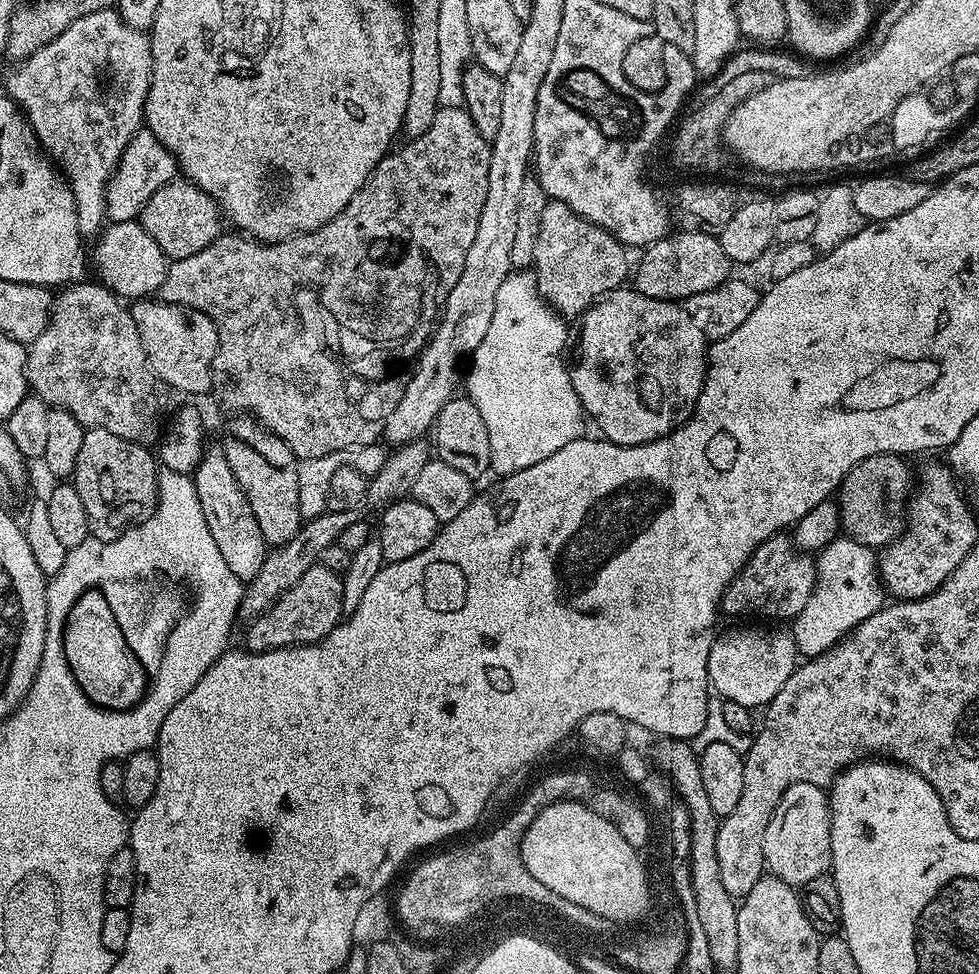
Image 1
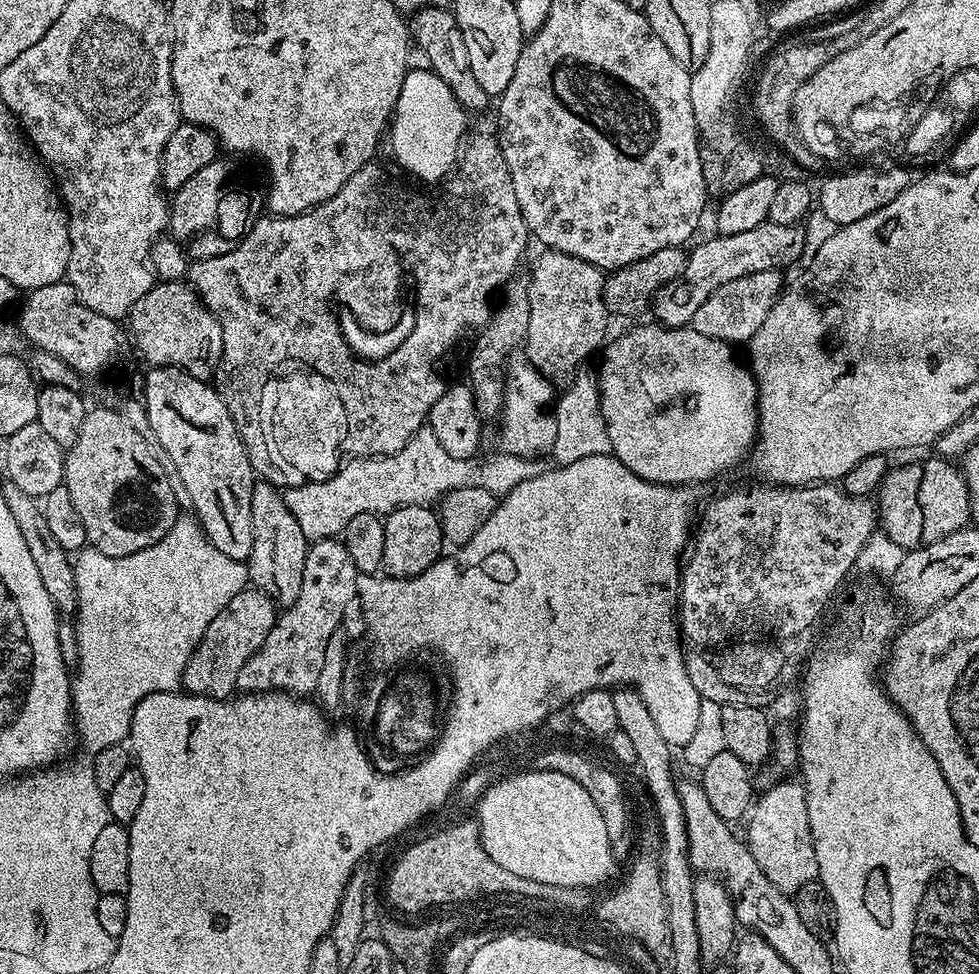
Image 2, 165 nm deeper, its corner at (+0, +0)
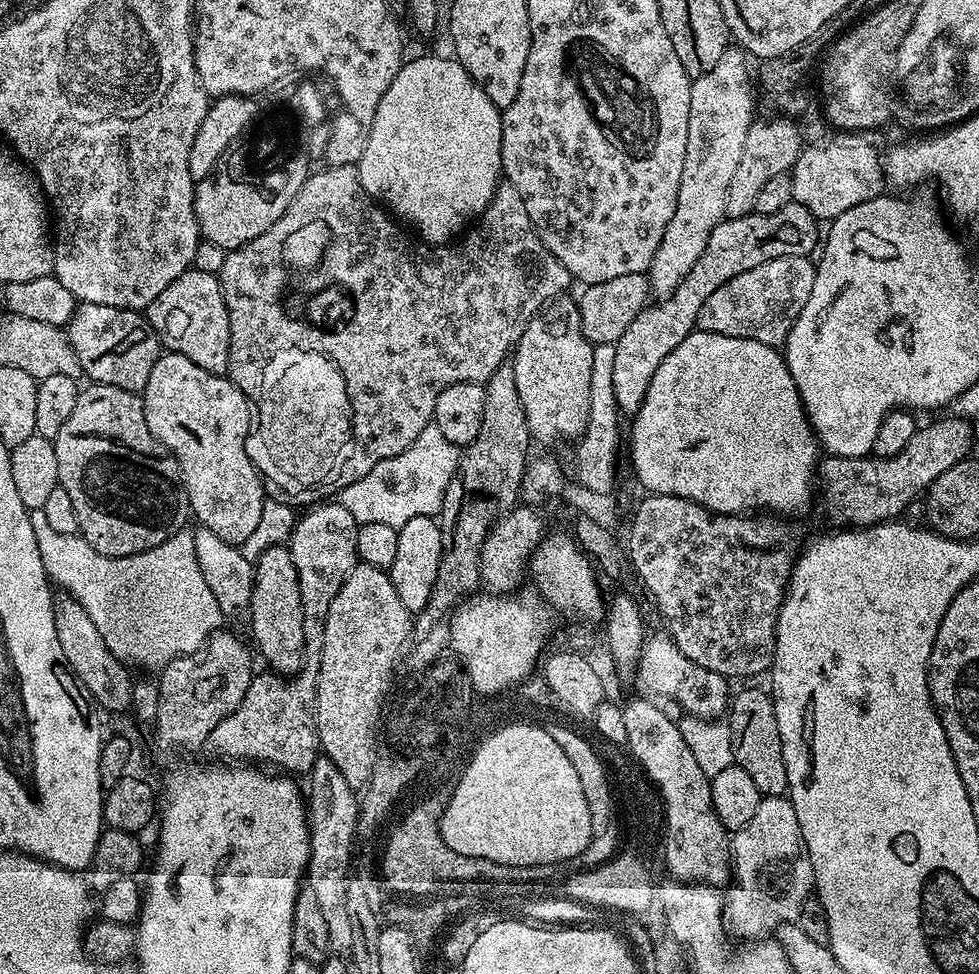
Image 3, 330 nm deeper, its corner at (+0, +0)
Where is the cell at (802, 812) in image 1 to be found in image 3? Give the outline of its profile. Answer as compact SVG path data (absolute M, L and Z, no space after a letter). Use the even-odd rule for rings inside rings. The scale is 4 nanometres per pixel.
M787 795L766 796L758 802L758 810L754 810L754 818L746 822L737 832L731 833L732 867L735 883L740 883L736 896L740 900L725 899L722 904L722 915L727 927L732 928L745 941L768 938L779 929L781 924L799 921L800 911L805 900L814 892L814 877L810 854L802 838L802 826L798 826L798 814L794 814L794 806Z

